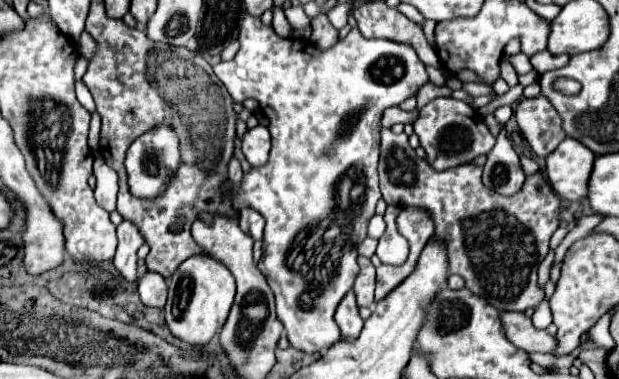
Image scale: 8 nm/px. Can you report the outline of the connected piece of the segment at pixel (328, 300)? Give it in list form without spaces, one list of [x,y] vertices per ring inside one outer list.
[[[246,16],[240,28],[240,50],[238,54],[230,60],[230,62],[220,62],[216,64],[214,72],[216,76],[222,80],[222,84],[226,84],[230,96],[236,103],[242,103],[248,98],[258,100],[262,112],[269,118],[268,129],[271,135],[270,160],[266,162],[266,166],[260,168],[252,168],[248,178],[242,180],[242,186],[236,194],[232,196],[234,208],[238,210],[242,204],[252,206],[256,212],[260,212],[266,218],[266,232],[264,232],[264,258],[258,262],[260,272],[266,276],[274,296],[276,296],[276,314],[278,320],[284,324],[286,336],[290,340],[290,344],[296,350],[302,350],[306,354],[324,354],[332,344],[336,344],[340,340],[340,330],[338,324],[334,322],[334,312],[336,306],[340,304],[340,300],[348,294],[348,290],[352,290],[354,280],[358,276],[358,264],[356,264],[356,256],[358,256],[358,244],[366,238],[366,226],[370,222],[370,218],[374,216],[374,208],[380,200],[380,188],[378,188],[378,156],[380,156],[380,118],[382,112],[390,106],[398,106],[402,100],[406,100],[408,96],[416,94],[422,84],[428,82],[428,72],[424,68],[424,64],[418,60],[416,52],[406,46],[406,44],[398,44],[398,42],[390,42],[390,40],[366,40],[358,28],[352,28],[348,32],[348,36],[340,42],[336,42],[330,50],[318,50],[314,44],[310,44],[304,38],[280,38],[270,26],[264,26],[260,22],[260,18],[254,16]]]

